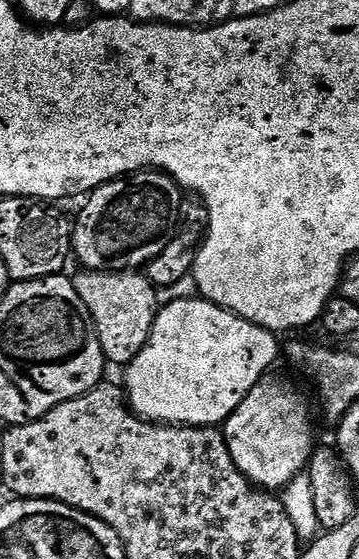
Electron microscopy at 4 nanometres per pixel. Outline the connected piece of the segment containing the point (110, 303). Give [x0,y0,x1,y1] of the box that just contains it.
[74,270,161,366]

